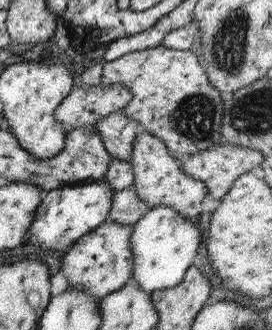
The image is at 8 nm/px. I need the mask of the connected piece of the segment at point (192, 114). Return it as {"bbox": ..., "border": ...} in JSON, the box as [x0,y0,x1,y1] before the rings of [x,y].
{"bbox":[100,44,223,161],"border":[[[159,44],[124,53],[104,62],[100,83],[104,86],[119,83],[129,89],[131,100],[121,113],[135,121],[139,131],[160,137],[169,155],[177,161],[223,140],[223,103],[193,50],[174,50]]]}

